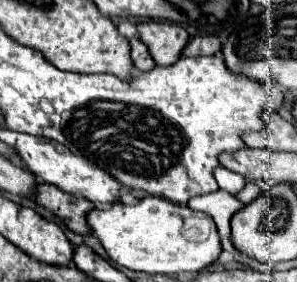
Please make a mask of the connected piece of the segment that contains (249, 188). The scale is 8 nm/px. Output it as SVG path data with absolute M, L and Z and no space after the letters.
M247 182L245 188L243 188L243 192L239 192L239 196L235 196L235 198L239 198L245 204L249 204L251 200L257 200L259 194L261 194L261 188L255 182Z

